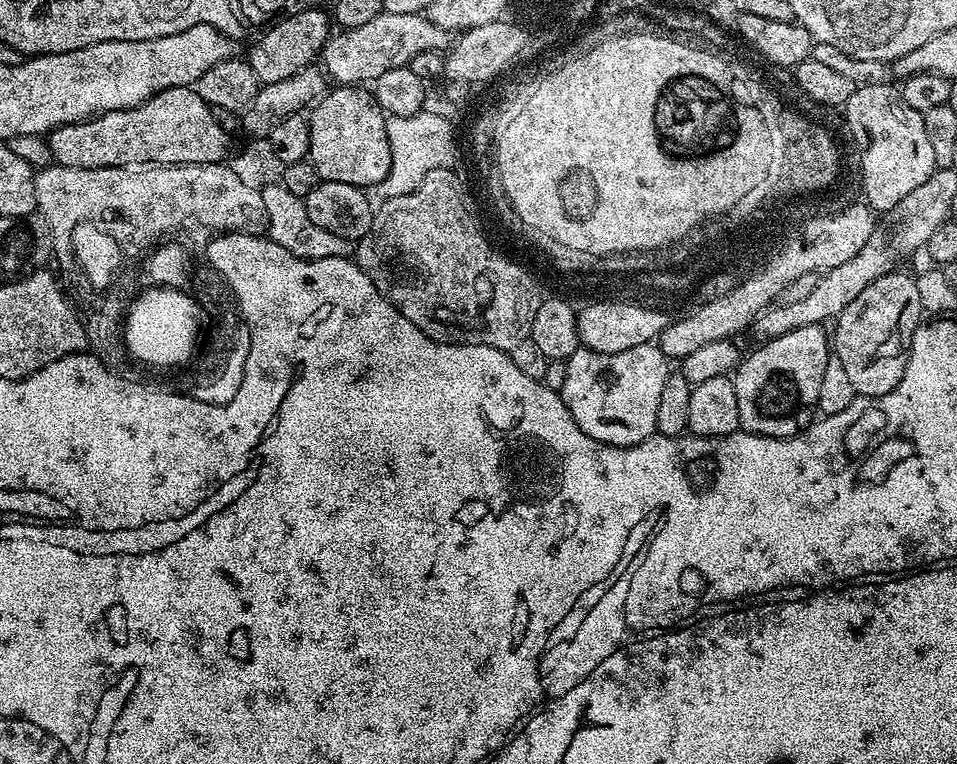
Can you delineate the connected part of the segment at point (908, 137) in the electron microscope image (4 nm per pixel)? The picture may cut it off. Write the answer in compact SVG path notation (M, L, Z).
M869 82L853 87L850 98L842 106L842 112L848 119L848 128L854 139L860 143L860 176L864 179L864 196L869 208L880 214L891 212L896 205L914 186L922 186L926 178L935 172L938 165L934 158L934 146L930 146L930 137L926 135L924 114L904 104L899 91L885 82Z

